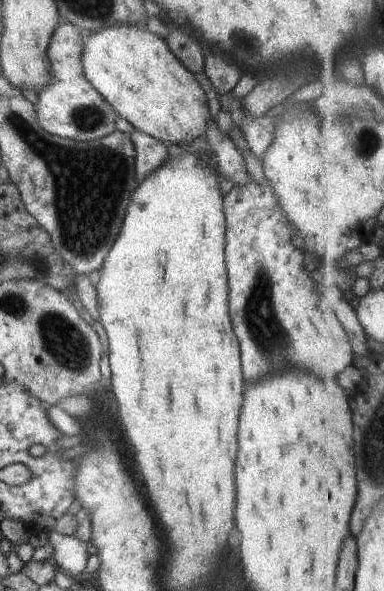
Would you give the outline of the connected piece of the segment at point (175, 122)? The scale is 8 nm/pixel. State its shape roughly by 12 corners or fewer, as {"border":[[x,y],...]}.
{"border":[[146,25],[84,34],[89,84],[169,146],[206,136],[199,83]]}

